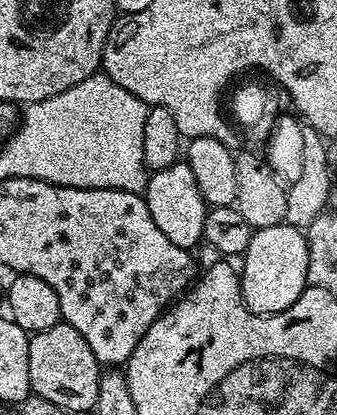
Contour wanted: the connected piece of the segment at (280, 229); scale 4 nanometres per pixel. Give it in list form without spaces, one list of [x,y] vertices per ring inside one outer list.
[[[289,223],[277,226],[265,226],[254,229],[247,251],[241,257],[241,283],[243,301],[250,312],[258,316],[272,316],[275,312],[284,312],[308,287],[307,267],[309,250],[307,237],[300,229]]]

